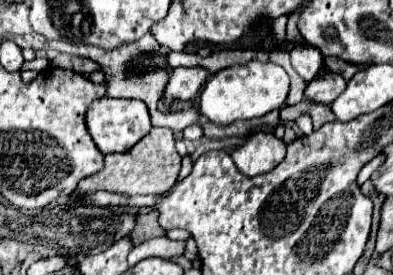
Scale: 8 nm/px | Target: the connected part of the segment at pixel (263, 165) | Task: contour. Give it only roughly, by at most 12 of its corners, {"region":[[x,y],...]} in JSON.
{"region":[[258,131],[230,157],[248,175],[272,171],[286,143]]}

